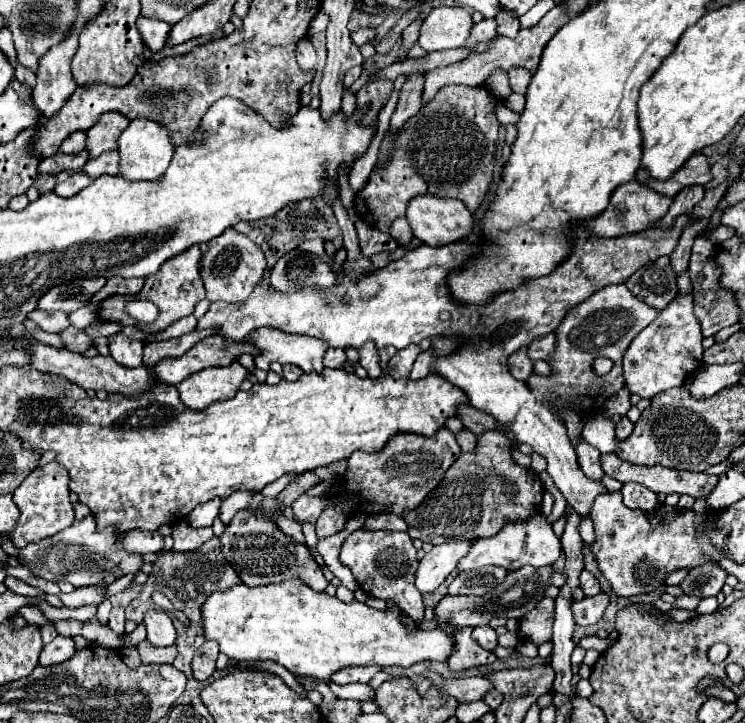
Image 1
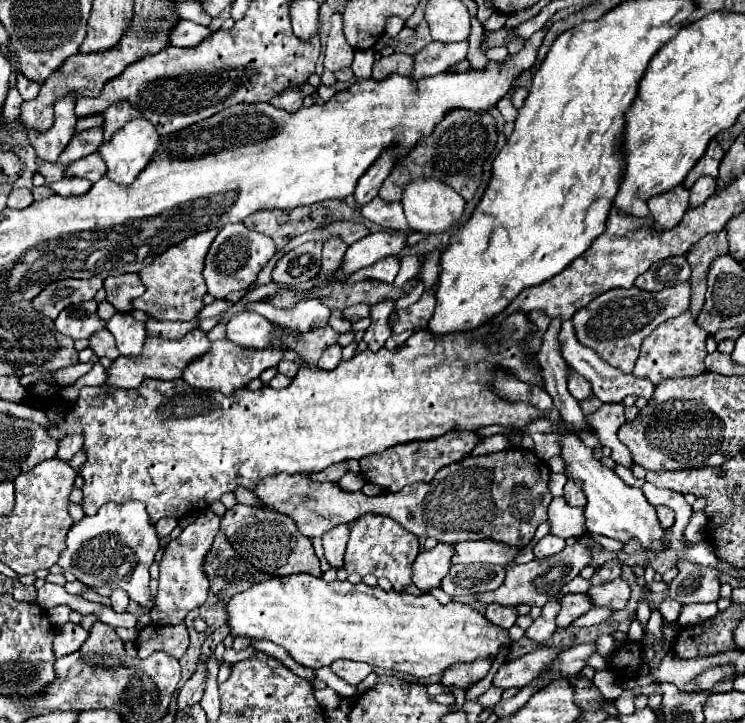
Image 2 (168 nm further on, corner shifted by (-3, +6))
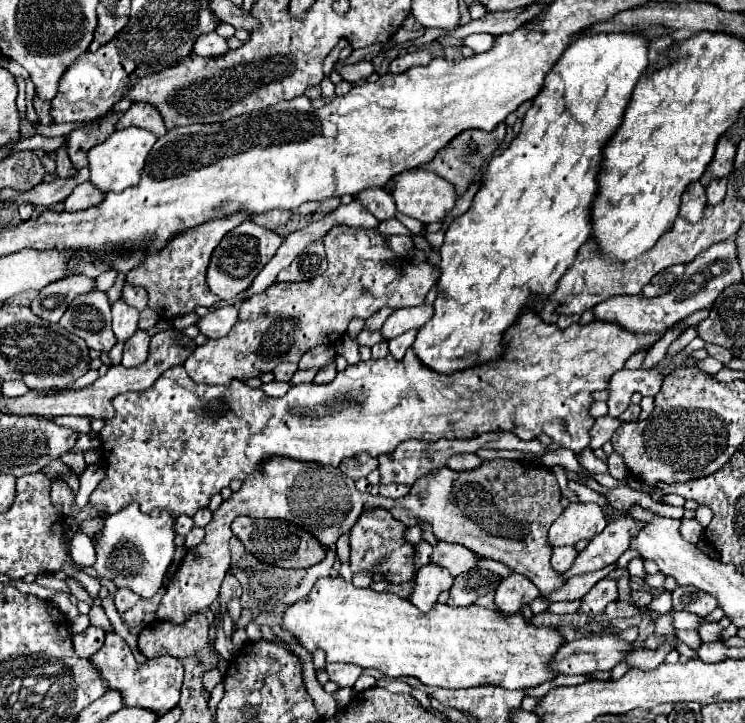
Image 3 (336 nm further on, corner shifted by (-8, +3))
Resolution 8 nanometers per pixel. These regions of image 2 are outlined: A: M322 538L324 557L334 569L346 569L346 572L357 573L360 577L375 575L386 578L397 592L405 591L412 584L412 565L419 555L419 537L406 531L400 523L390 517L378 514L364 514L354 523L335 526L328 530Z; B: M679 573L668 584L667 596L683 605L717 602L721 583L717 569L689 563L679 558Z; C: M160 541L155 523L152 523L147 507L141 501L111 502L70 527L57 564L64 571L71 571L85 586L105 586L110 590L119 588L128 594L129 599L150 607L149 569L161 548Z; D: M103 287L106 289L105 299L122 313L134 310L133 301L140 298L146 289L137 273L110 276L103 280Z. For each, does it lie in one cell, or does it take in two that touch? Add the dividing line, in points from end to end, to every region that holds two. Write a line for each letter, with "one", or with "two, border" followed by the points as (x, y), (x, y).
A: two, border (349, 525), (346, 546), (343, 567)
B: one
C: one
D: one

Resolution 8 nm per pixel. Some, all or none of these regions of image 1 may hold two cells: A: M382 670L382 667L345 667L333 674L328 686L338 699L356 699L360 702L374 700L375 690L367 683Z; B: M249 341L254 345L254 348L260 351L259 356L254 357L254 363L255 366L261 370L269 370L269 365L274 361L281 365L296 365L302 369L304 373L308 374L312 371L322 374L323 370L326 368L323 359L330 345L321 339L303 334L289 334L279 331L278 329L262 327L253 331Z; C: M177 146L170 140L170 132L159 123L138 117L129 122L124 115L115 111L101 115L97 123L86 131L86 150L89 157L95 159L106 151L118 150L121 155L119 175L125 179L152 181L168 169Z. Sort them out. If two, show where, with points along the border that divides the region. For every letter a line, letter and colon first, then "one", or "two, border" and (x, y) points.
A: two, border (329, 680), (338, 684), (366, 684)
B: one
C: two, border (129, 122), (117, 139), (118, 149)

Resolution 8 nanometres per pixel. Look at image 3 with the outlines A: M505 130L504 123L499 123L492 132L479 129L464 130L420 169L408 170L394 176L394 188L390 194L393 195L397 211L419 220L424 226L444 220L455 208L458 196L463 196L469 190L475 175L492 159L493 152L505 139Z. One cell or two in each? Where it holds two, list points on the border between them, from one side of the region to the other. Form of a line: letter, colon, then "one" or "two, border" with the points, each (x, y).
A: two, border (421, 168), (436, 172), (446, 179), (454, 187), (458, 195)

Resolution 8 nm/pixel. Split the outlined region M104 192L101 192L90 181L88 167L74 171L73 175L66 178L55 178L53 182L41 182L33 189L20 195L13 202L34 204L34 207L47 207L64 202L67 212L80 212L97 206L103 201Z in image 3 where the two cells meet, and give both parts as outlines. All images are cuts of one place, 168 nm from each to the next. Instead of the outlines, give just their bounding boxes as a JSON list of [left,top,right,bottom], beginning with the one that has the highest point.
[[13,167,90,207],[64,181,104,212]]

